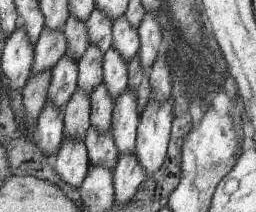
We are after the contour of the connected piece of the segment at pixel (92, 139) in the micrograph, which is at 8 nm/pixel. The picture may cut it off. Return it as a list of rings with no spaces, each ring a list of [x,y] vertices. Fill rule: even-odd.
[[[90,125],[85,135],[84,144],[90,166],[114,170],[119,156],[111,136],[111,130],[107,134],[100,135]]]

